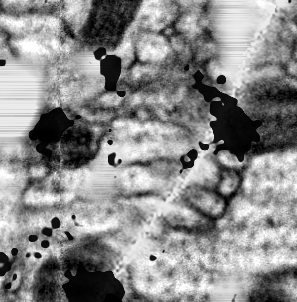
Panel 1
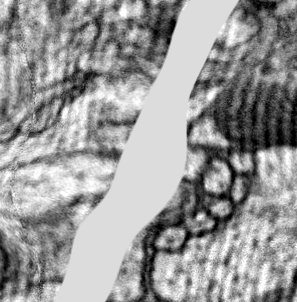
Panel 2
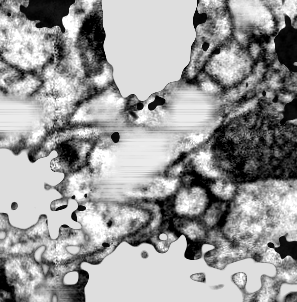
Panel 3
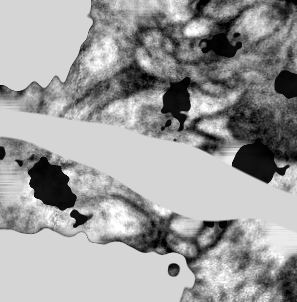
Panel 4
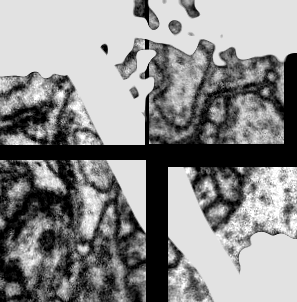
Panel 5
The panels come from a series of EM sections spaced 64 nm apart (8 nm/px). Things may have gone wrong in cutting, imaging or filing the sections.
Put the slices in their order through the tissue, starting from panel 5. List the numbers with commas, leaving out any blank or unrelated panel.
5, 4, 2, 3, 1

